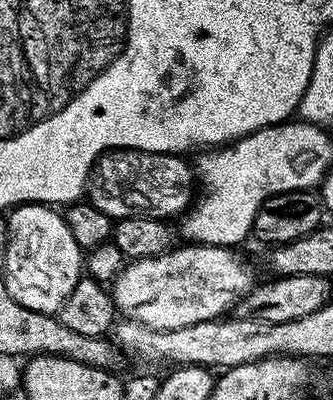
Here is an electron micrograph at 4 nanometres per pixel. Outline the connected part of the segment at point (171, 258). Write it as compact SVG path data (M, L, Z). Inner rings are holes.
M183 243L156 257L128 260L115 280L110 282L109 294L116 310L128 321L140 321L150 329L180 329L193 323L213 321L234 310L242 297L253 288L251 273L243 266L234 248L225 245L196 245Z

